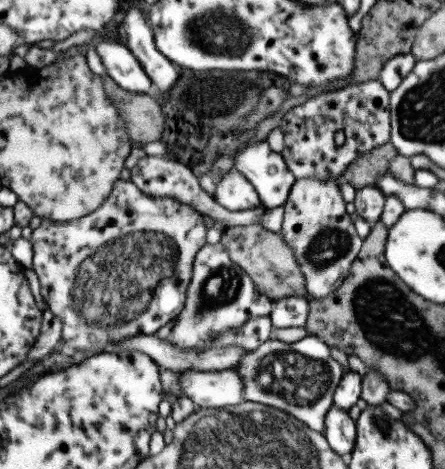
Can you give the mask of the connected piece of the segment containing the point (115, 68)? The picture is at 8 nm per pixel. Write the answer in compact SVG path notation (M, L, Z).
M103 41L97 44L96 53L100 56L107 75L122 89L134 93L148 93L151 79L126 44Z

